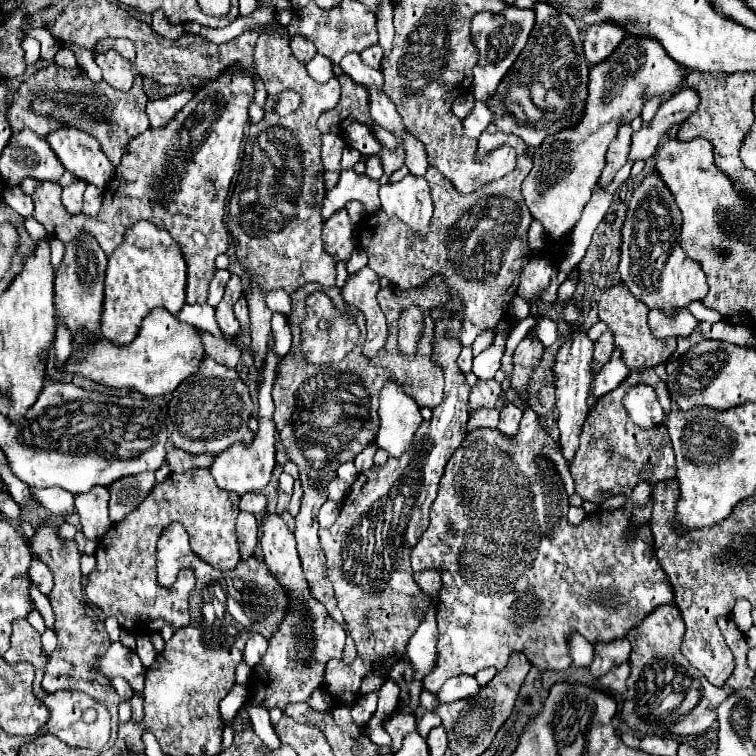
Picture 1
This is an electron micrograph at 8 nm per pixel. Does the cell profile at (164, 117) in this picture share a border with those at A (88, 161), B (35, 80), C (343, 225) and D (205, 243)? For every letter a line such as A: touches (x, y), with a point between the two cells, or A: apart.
A: apart
B: touches (146, 114)
C: apart
D: touches (167, 124)

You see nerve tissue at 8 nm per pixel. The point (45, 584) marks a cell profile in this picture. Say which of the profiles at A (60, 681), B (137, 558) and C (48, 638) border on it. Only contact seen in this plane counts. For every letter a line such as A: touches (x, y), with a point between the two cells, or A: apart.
A: touches (50, 570)
B: apart
C: apart

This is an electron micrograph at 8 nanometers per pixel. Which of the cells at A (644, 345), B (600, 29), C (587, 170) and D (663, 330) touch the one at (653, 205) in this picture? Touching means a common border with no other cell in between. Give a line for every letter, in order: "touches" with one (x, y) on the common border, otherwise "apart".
A: touches (635, 296)
B: apart
C: apart
D: touches (667, 310)

